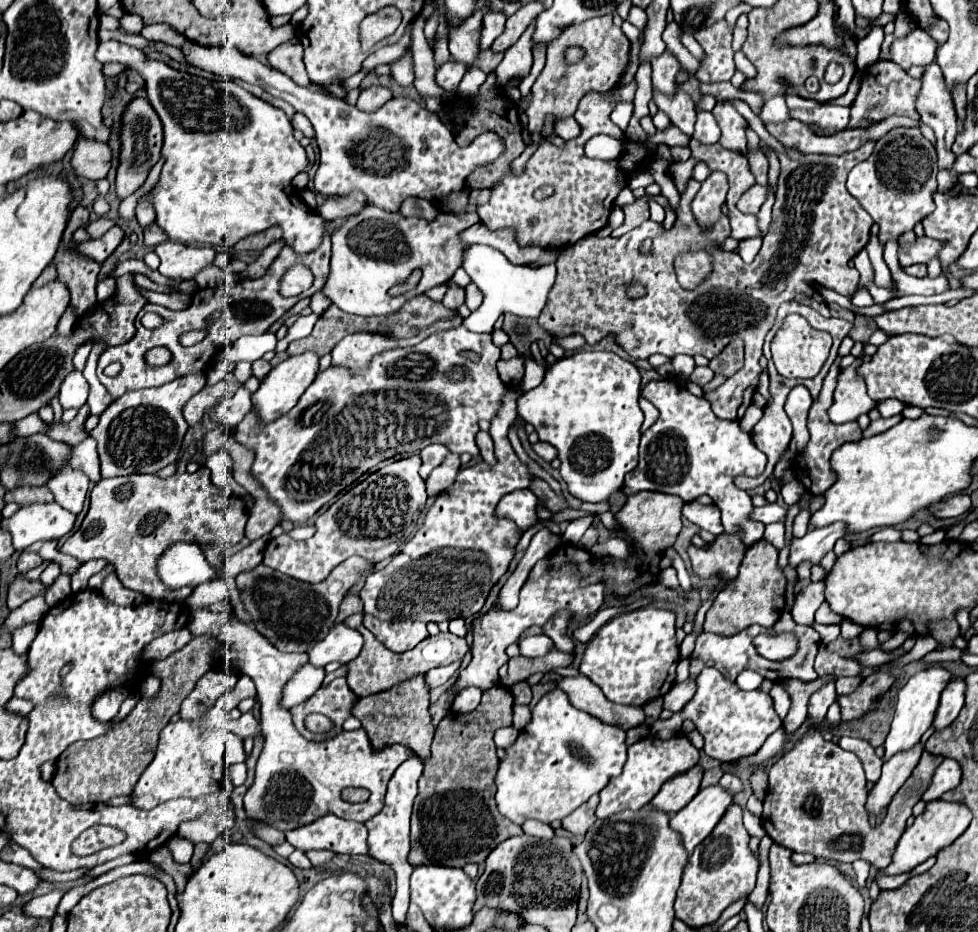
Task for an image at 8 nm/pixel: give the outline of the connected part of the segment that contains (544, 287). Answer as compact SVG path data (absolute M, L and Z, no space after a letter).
M466 244L466 250L462 254L462 268L484 294L482 306L462 322L470 332L492 332L498 316L504 312L538 318L556 280L556 264L544 264L538 268L516 266L500 250L482 244Z

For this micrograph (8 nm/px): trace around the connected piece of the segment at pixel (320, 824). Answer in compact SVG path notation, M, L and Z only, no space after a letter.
M334 814L286 832L286 840L298 850L334 850L338 854L366 854L366 824Z

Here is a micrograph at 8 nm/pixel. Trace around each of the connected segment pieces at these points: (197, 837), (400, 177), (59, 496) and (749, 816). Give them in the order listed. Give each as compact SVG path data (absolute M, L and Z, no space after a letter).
M214 808L212 813L203 814L195 821L181 823L177 834L192 842L212 844L220 834L224 834L226 830L230 830L234 826L234 820L236 820L236 816L232 814L232 810Z
M186 42L182 50L186 60L194 66L256 84L274 98L292 104L294 110L302 112L312 122L314 138L320 148L320 166L314 176L314 188L324 196L348 196L358 190L366 196L368 206L386 212L396 212L400 202L408 196L440 204L448 194L460 192L466 178L476 168L498 160L506 150L504 138L492 130L478 134L466 148L460 148L438 114L422 108L410 98L392 98L380 110L364 114L356 106L348 106L342 98L294 84L286 74L252 56L240 54L238 50L226 46L204 48L194 42Z
M68 468L68 470L60 470L56 478L50 478L48 488L56 498L56 504L70 510L72 514L80 514L88 492L88 484L90 480L84 472Z
M744 808L744 828L748 830L750 836L762 838L766 834L766 830L762 828L762 820L756 814L752 814L748 808Z

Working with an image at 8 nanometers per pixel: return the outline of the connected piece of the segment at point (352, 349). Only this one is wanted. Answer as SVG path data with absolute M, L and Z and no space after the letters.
M458 318L438 322L438 324L434 324L434 328L428 328L422 334L418 334L414 338L406 338L406 340L388 340L380 334L368 334L368 332L352 334L352 336L342 338L336 344L336 348L332 350L332 366L342 366L352 372L362 372L362 370L368 370L368 366L376 354L380 354L384 350L392 350L392 348L414 346L414 344L422 342L426 336L450 330L454 326L458 326Z

